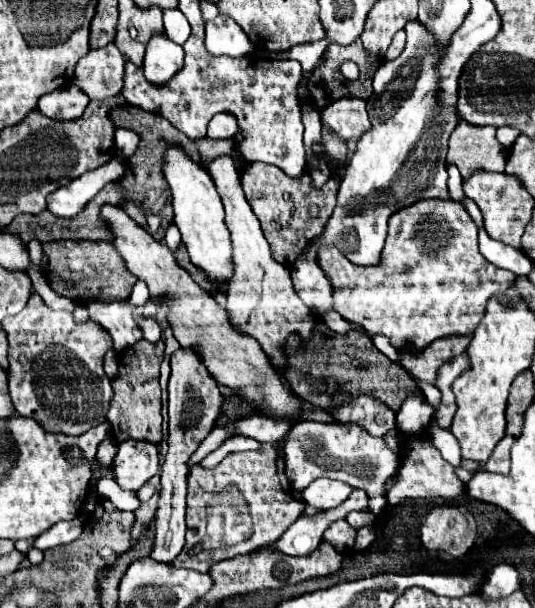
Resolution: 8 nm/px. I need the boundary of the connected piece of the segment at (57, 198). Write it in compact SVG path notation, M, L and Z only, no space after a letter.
M114 158L108 164L100 166L100 170L92 170L82 174L68 186L62 186L48 198L48 210L62 218L72 218L84 210L84 206L94 198L94 194L104 188L108 182L122 178L124 166Z

